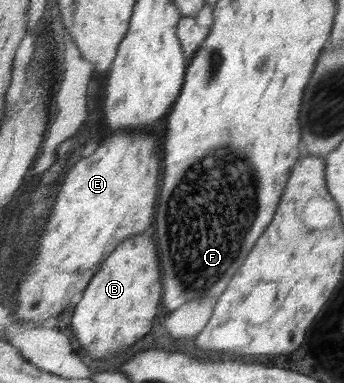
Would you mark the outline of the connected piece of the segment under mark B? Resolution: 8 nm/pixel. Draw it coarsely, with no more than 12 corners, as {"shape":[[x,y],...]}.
{"shape":[[149,232],[99,266],[71,320],[81,350],[109,362],[162,306]]}

